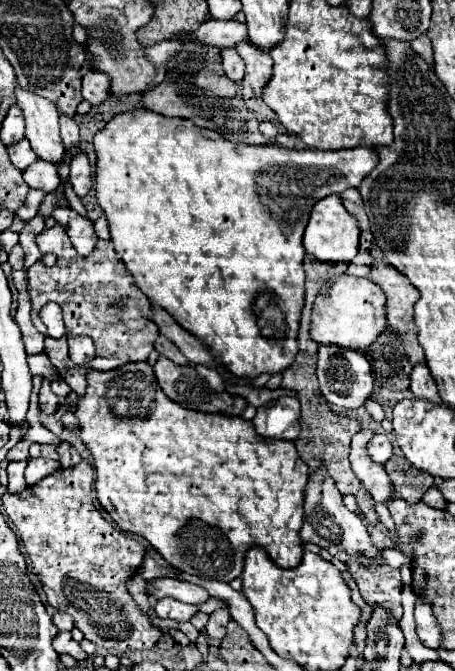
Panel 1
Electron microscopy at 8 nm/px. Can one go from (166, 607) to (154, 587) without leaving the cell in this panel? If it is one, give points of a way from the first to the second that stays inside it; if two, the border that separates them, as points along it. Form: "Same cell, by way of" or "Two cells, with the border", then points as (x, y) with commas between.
Two cells, with the border (158, 599), (171, 597), (175, 600), (186, 602), (187, 604), (197, 605)

